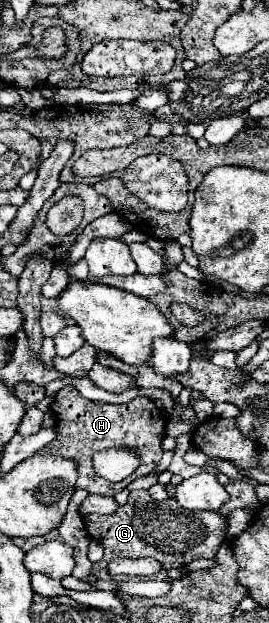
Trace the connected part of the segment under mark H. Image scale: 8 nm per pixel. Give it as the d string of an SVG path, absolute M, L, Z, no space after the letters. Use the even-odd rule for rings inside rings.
M62 388L52 400L52 412L56 414L56 440L50 442L46 448L42 448L40 454L58 454L66 456L78 462L78 488L88 490L90 494L100 494L100 496L116 496L120 490L124 490L130 482L142 476L148 476L154 466L162 458L162 438L166 432L166 420L164 420L164 410L156 406L152 398L138 396L128 404L106 404L106 402L92 402L80 396L76 388ZM108 448L130 448L140 456L140 466L124 478L120 484L108 482L102 476L96 474L94 464L92 464L92 454L98 450L108 450Z

